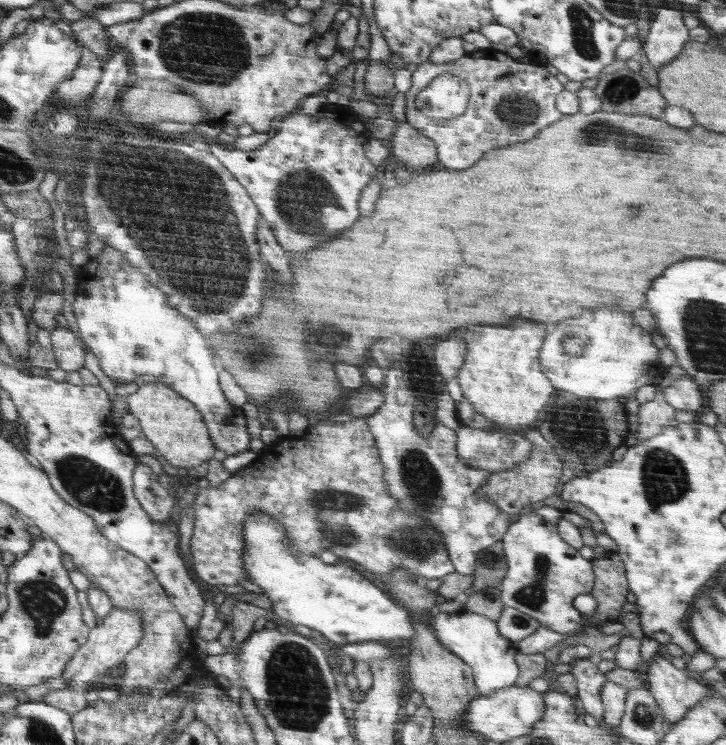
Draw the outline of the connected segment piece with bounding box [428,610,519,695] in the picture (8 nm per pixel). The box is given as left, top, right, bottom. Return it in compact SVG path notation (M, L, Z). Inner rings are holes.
M436 610L430 616L428 625L436 633L436 639L448 651L452 651L471 666L476 690L480 695L491 695L497 690L515 684L519 674L519 663L515 660L518 648L511 639L504 638L498 629L497 621L472 611L448 614Z

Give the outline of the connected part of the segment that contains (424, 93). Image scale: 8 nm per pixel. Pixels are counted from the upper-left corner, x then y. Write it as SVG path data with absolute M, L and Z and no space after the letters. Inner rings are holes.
M442 73L416 95L414 107L430 121L449 121L464 114L470 92L468 81L452 73Z

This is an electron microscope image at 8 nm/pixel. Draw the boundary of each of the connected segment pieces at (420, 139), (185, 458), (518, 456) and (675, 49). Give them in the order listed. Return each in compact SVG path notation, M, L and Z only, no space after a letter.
M409 123L398 125L390 144L394 156L404 162L406 167L416 170L418 174L441 166L439 148L414 125Z
M160 381L154 384L142 385L138 392L128 397L127 402L131 413L140 419L146 438L154 444L158 453L163 455L174 468L186 470L209 463L216 456L219 448L210 434L210 427L204 413L196 403L188 400Z
M462 426L456 431L458 459L465 462L465 464L469 464L469 466L472 465L472 468L488 470L492 474L512 469L519 463L528 461L536 447L521 432L506 433L504 430L488 431L488 429L477 429L466 426Z
M671 6L653 10L643 49L650 66L656 71L683 52L684 44L688 42L688 30L684 25L680 12Z

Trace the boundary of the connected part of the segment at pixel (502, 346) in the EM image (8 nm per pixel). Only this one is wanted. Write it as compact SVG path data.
M528 320L512 322L512 326L468 326L468 362L457 376L465 400L484 418L502 428L532 428L538 412L546 406L554 392L554 384L542 374L538 352L546 338L544 324Z

